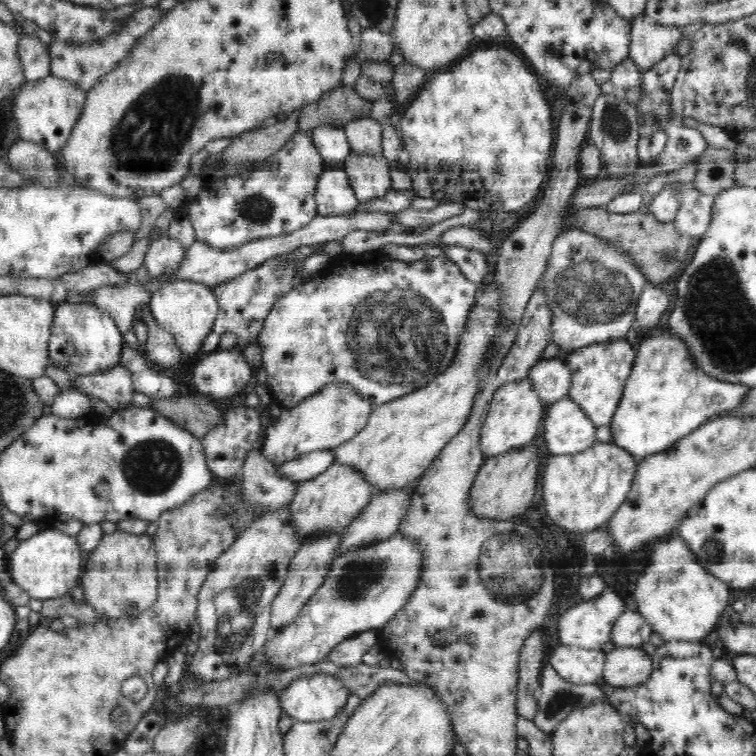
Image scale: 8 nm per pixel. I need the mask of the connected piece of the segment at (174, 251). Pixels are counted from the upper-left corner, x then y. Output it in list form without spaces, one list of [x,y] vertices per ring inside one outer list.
[[[162,234],[149,242],[142,266],[152,277],[169,275],[179,267],[186,251],[187,248],[182,247],[176,239]]]

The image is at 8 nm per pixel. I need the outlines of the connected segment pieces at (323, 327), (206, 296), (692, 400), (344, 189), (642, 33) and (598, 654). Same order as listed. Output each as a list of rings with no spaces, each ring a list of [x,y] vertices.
[[[376,252],[362,255],[344,255],[343,264],[334,268],[334,272],[322,272],[313,280],[306,278],[298,288],[286,291],[277,298],[275,305],[265,318],[258,345],[262,349],[262,362],[267,374],[267,383],[271,388],[272,407],[292,410],[301,405],[306,398],[320,394],[332,381],[350,383],[356,393],[366,398],[373,407],[397,401],[406,394],[416,393],[424,389],[433,380],[432,374],[424,380],[410,384],[380,384],[362,374],[356,366],[356,354],[346,348],[346,332],[352,320],[354,306],[366,298],[372,290],[410,289],[420,293],[431,302],[440,314],[442,322],[448,328],[448,350],[442,360],[440,370],[444,370],[453,359],[457,350],[457,340],[465,329],[469,310],[473,308],[476,292],[480,285],[472,283],[460,271],[460,267],[446,257],[424,257],[415,262],[388,260],[380,256],[376,260]]]
[[[175,280],[166,283],[149,302],[150,314],[162,329],[170,333],[181,352],[186,352],[189,359],[200,352],[204,338],[212,330],[214,320],[220,316],[218,297],[214,287],[190,280]]]
[[[654,327],[648,334],[634,336],[637,356],[610,427],[611,442],[626,449],[635,461],[666,452],[716,415],[738,409],[748,395],[747,386],[719,381],[702,372],[686,344],[670,329]]]
[[[326,167],[316,194],[317,214],[324,216],[348,216],[353,208],[358,209],[358,198],[346,172],[342,168]]]
[[[641,12],[631,20],[629,59],[634,60],[640,72],[646,72],[676,50],[682,36],[682,27],[666,27]]]
[[[560,644],[554,648],[549,663],[567,682],[598,683],[603,679],[605,652],[600,647],[583,649]]]

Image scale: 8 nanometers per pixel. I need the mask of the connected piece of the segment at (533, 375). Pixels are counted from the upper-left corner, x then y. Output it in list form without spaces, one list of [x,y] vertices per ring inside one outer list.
[[[563,357],[541,358],[530,369],[527,378],[532,381],[543,404],[554,404],[569,394],[570,369],[566,368]]]

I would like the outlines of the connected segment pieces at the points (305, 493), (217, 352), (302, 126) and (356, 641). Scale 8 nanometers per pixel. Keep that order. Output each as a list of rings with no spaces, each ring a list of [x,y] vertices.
[[[336,461],[328,466],[324,474],[296,483],[294,498],[288,504],[290,518],[287,522],[294,525],[296,537],[301,543],[345,532],[345,528],[359,516],[375,495],[374,488],[362,477],[363,474],[355,473],[355,470],[348,469]]]
[[[214,349],[201,357],[193,364],[189,364],[192,371],[192,382],[199,394],[212,396],[214,400],[220,398],[234,398],[236,394],[244,392],[244,386],[250,382],[252,378],[252,369],[246,361],[245,354],[238,349]]]
[[[342,88],[334,90],[334,94],[326,93],[325,97],[306,105],[299,110],[298,129],[310,134],[312,129],[320,125],[334,125],[342,127],[347,122],[360,117],[370,117],[373,102],[360,96],[354,88],[344,90],[342,96],[338,96]]]
[[[377,629],[365,630],[354,637],[345,638],[340,645],[334,647],[328,659],[342,667],[349,667],[362,662],[362,656],[377,644]]]

